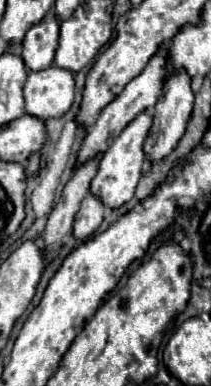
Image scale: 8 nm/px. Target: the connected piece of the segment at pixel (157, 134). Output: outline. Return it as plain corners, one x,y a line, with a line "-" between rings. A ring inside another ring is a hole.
179,69
173,75
167,77
165,87
163,87
163,95
159,97
159,101
155,105
155,121
153,121
153,127
151,127
149,137
145,141
145,155
147,155
147,159
151,163
163,159
165,155
169,155
177,147
179,139
185,133
185,125
187,125
187,121
191,117
193,99
195,99
195,95
191,91
191,77
187,75
187,71

